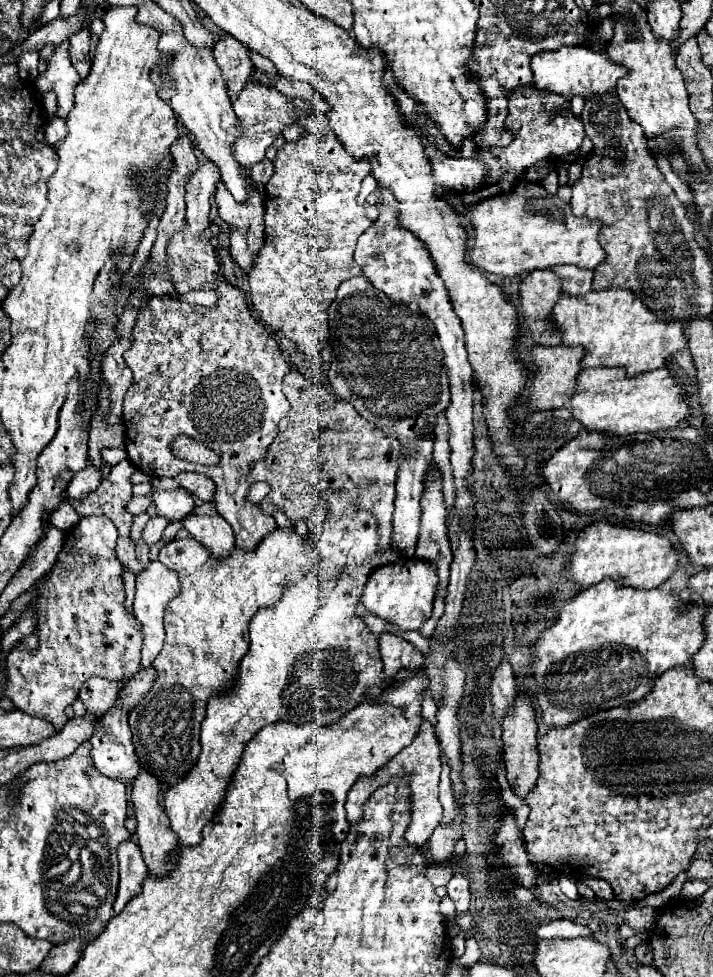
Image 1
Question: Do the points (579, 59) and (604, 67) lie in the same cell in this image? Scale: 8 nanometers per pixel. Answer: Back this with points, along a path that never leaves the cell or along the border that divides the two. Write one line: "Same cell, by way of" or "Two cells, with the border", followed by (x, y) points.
Same cell, by way of (587, 59)

